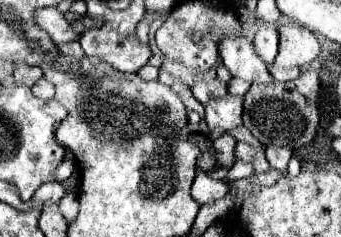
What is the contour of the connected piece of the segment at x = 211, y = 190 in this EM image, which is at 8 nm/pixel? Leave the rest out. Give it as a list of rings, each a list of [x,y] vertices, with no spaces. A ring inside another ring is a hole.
[[[203,170],[197,172],[195,182],[193,182],[193,186],[191,186],[191,196],[193,196],[199,204],[215,202],[215,200],[223,198],[227,192],[229,192],[227,182],[213,180],[213,178],[209,178],[209,174],[203,172]]]

